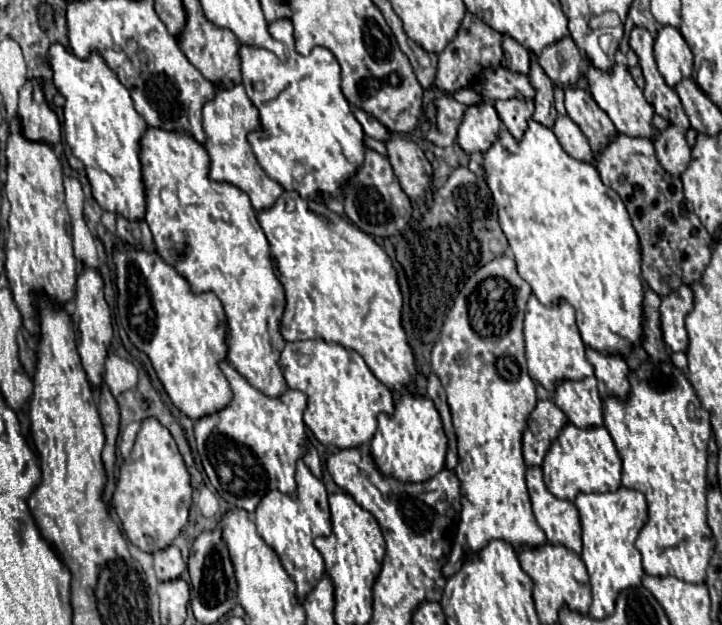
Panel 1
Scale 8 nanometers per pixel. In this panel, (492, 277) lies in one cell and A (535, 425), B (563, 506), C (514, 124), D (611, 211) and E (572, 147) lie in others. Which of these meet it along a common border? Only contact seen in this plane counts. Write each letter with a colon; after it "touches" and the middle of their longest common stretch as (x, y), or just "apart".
A: touches (523, 434)
B: touches (531, 507)
C: apart
D: touches (519, 274)
E: apart

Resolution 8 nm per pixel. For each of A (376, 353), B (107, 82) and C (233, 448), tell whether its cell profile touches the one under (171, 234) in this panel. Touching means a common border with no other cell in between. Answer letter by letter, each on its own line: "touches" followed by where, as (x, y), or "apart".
A: touches (276, 274)
B: touches (142, 174)
C: touches (253, 385)

